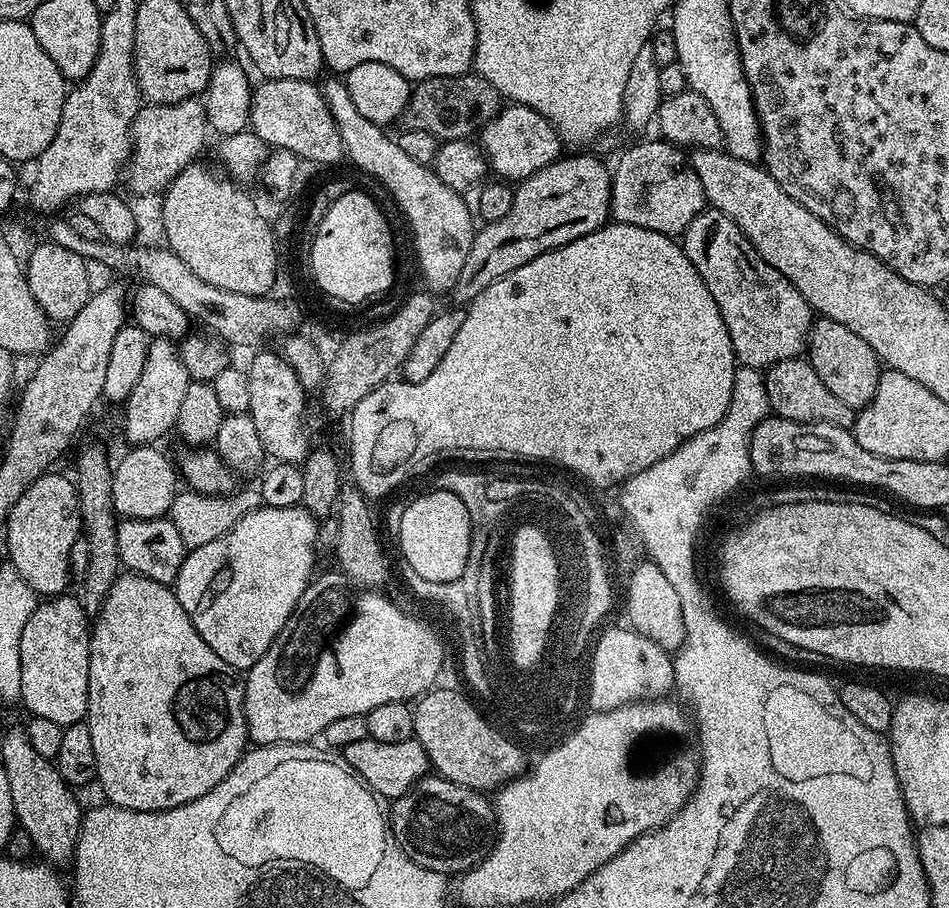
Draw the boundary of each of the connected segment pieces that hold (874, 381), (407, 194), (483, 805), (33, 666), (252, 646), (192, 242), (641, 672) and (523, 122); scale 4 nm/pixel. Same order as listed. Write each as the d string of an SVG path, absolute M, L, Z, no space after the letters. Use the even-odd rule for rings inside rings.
M820 318L813 323L812 331L808 333L806 359L818 378L822 378L846 406L859 410L874 398L882 375L882 361L861 336L854 334L854 330L846 330L842 322Z
M332 78L323 82L322 91L326 106L333 115L344 144L343 155L357 164L361 173L375 177L392 200L400 207L408 228L412 231L412 244L416 247L416 260L420 263L420 272L433 293L451 293L458 282L458 274L462 274L462 265L466 262L466 254L470 254L474 227L474 212L464 201L465 197L453 188L448 188L442 178L429 165L414 162L402 150L399 139L387 136L381 125L370 122L370 118L362 118L358 114L358 106L350 102L350 90L343 79Z
M439 774L425 775L412 791L391 801L390 836L418 866L445 874L463 874L484 861L498 832L496 810L487 795L450 783Z
M61 594L37 603L34 614L30 614L30 622L26 622L26 630L22 630L22 694L20 700L29 708L29 713L38 718L46 718L49 722L58 722L61 726L81 723L88 715L88 667L90 666L90 616L84 611L84 605L69 594Z
M304 506L259 507L245 511L240 521L214 542L191 549L174 585L182 610L190 614L190 622L206 646L237 670L253 668L270 650L314 576L315 515Z
M200 163L188 164L186 170L179 172L162 193L164 205L160 208L160 220L164 223L167 247L178 254L178 258L182 258L182 262L186 262L186 266L190 266L190 270L202 278L202 282L210 282L210 286L234 293L263 291L274 278L273 259L277 256L278 236L255 210L250 196L239 183L223 175L215 176L206 165Z
M617 626L608 629L609 632L601 634L592 652L592 673L586 676L587 703L592 703L595 711L609 712L623 704L634 704L637 700L667 697L676 683L673 657L642 634Z
M509 103L501 107L498 115L484 125L478 143L488 158L489 169L493 173L496 171L500 175L497 177L508 182L525 180L530 174L550 166L562 156L560 135L550 121L525 104Z

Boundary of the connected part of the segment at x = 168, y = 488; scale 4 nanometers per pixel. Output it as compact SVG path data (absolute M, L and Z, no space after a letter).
M132 446L128 453L115 465L112 474L112 505L116 508L116 515L130 520L149 520L159 516L167 517L172 511L172 503L178 491L178 472L172 464L159 452L156 446Z

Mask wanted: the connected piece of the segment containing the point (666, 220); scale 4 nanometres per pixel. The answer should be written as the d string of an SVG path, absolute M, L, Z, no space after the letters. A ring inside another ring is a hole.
M663 138L644 140L641 144L632 144L620 156L612 174L612 210L611 219L617 224L633 224L646 230L660 232L664 236L679 237L694 222L698 213L705 211L706 201L702 182L698 182L698 174L690 167L685 153L677 145L668 143Z

